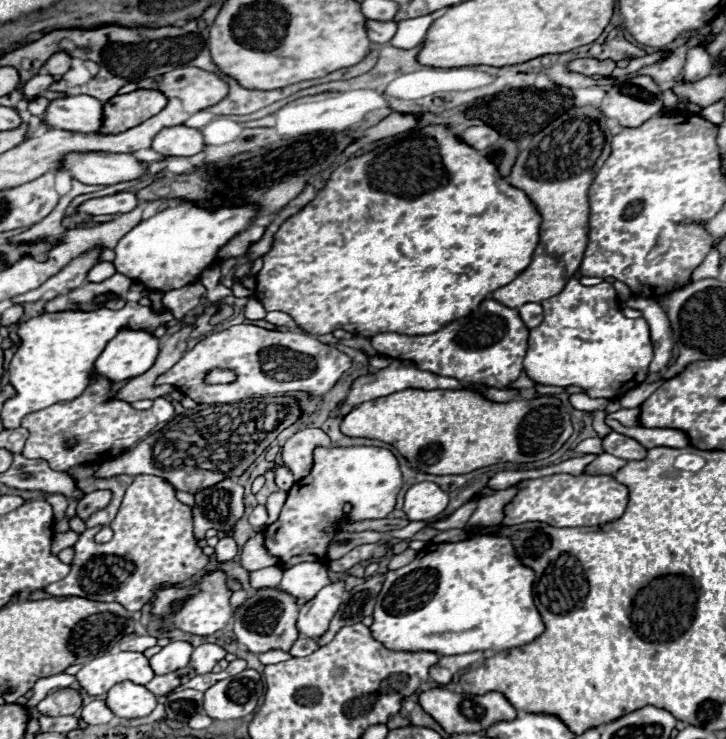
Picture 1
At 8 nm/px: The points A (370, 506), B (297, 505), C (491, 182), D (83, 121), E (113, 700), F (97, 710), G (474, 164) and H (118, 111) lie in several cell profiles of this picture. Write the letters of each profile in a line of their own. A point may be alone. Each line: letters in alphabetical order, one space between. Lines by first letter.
A B
C G
D
E
F
H

